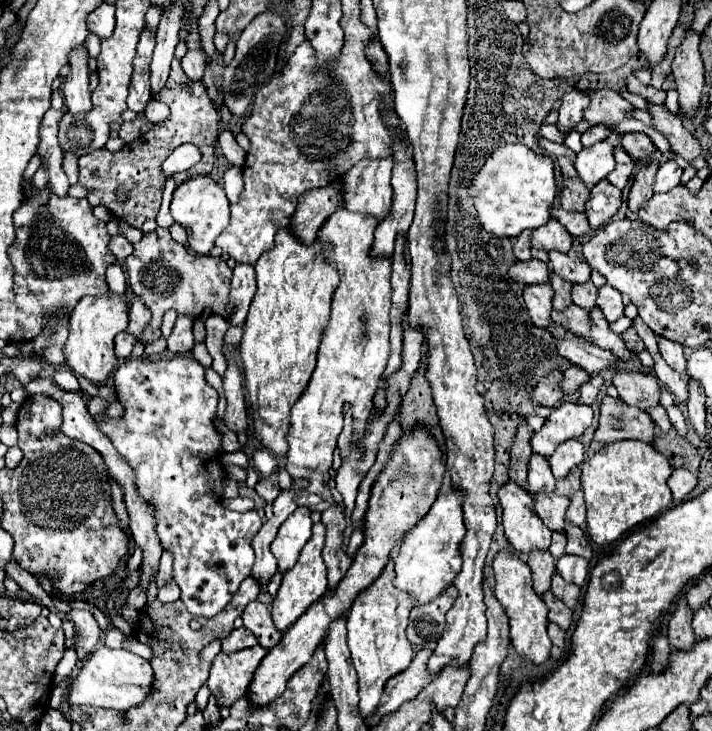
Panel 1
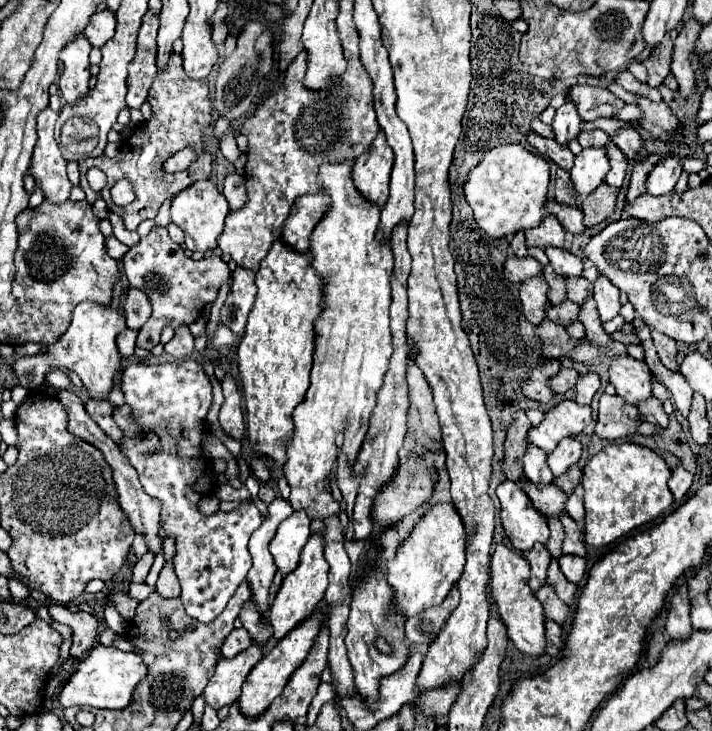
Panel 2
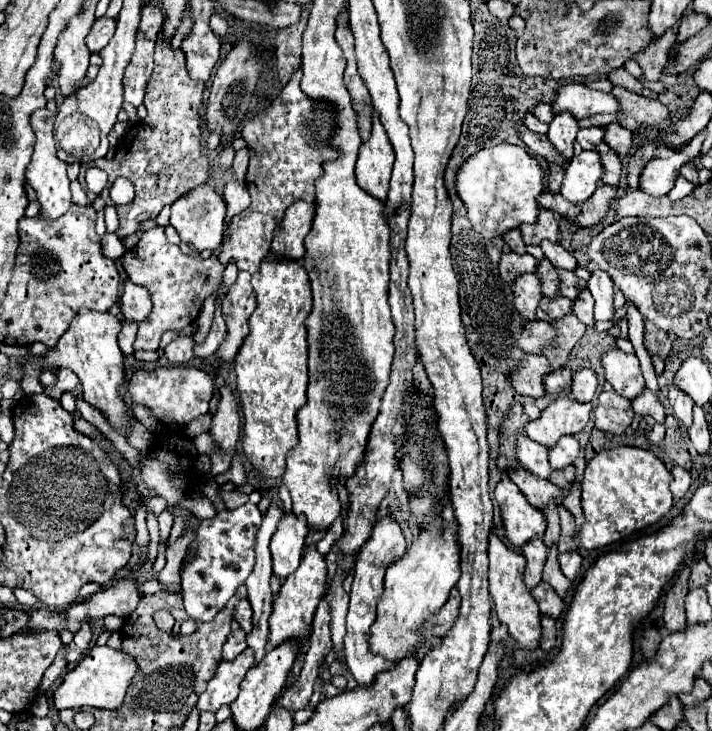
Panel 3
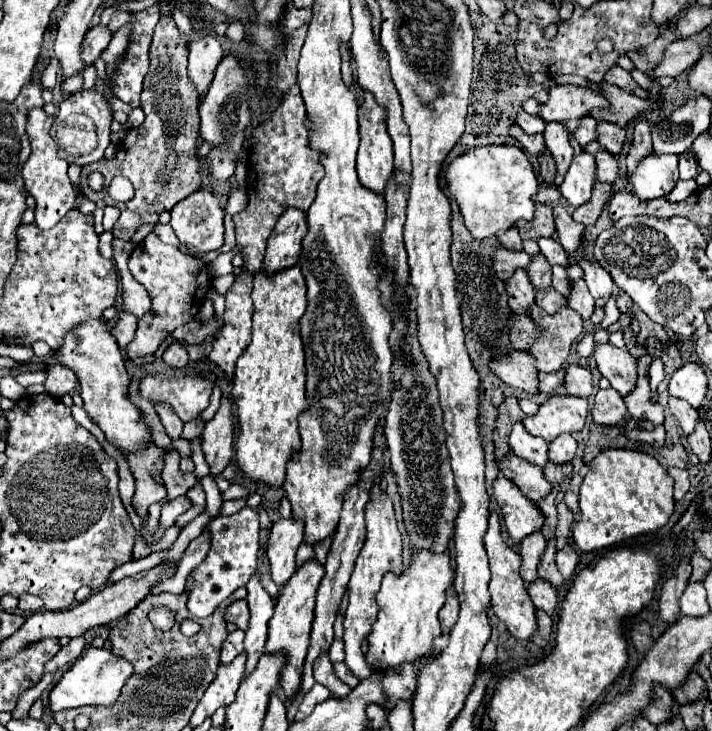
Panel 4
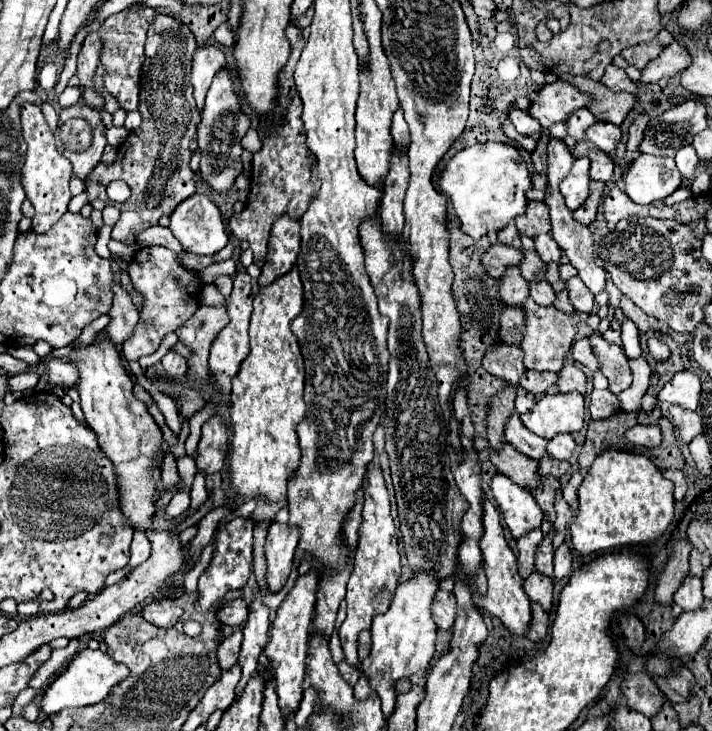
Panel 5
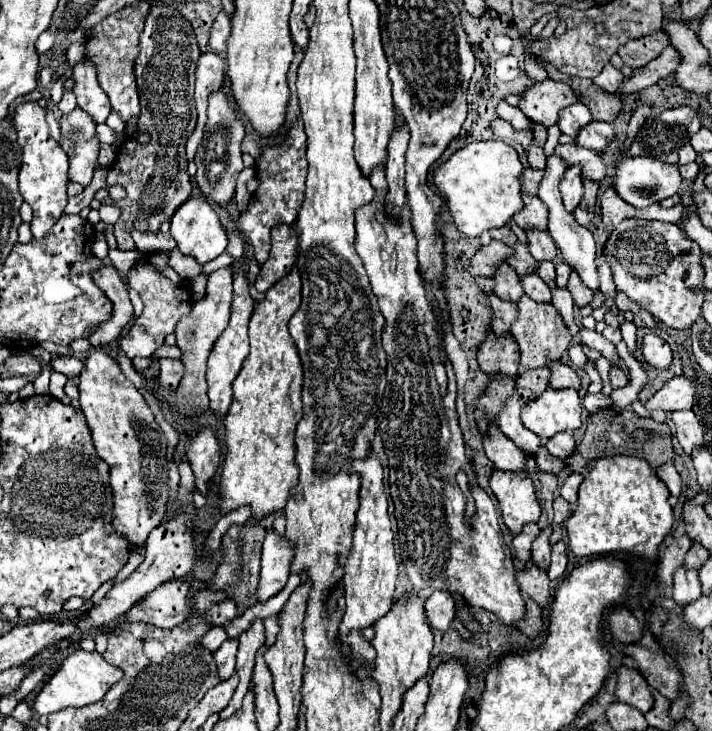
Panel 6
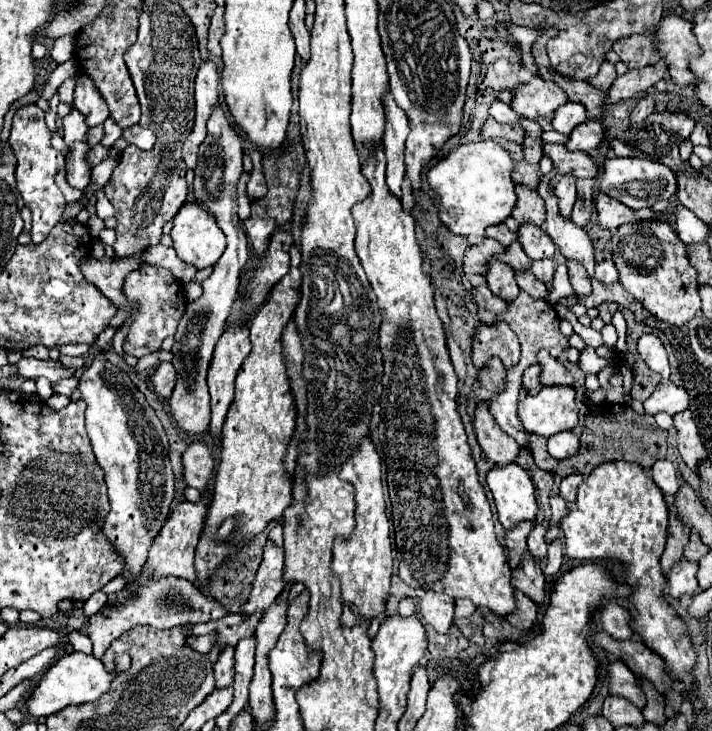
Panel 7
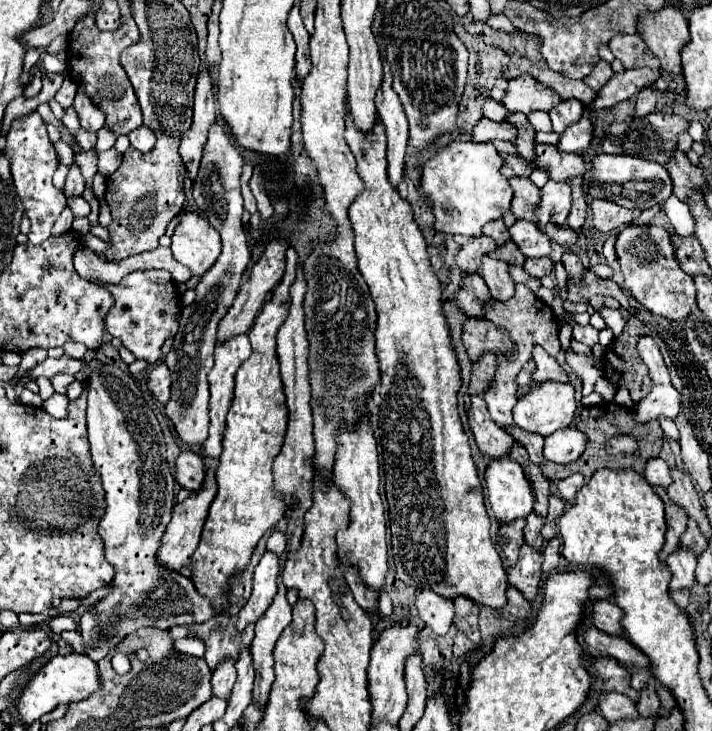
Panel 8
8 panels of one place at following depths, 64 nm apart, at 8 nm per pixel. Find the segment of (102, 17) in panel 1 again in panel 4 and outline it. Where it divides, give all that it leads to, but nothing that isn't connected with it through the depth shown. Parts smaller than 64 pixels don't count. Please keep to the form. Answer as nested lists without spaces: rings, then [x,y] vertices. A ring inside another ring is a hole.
[[[98,24],[98,26],[90,28],[90,32],[86,34],[86,38],[82,42],[82,46],[84,46],[82,58],[86,60],[86,64],[92,64],[102,54],[102,50],[108,46],[110,38],[112,38],[112,32],[108,30],[108,26]]]

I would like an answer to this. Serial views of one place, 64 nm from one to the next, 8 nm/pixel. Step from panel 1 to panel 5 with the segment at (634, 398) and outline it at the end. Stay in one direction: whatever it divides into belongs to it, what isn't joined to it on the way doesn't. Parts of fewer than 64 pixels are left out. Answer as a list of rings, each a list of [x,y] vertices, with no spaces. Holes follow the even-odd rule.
[[[596,334],[590,336],[590,344],[592,344],[592,350],[596,352],[600,372],[610,382],[610,390],[614,394],[624,392],[632,384],[632,370],[628,366],[628,356],[624,354],[624,350],[620,346],[608,344],[602,336],[596,336]]]

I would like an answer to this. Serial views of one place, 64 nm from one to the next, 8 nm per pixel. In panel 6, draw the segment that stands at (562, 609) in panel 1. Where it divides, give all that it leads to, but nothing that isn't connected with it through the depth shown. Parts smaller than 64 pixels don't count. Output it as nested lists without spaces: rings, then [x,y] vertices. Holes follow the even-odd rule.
[[[534,564],[526,566],[526,570],[518,572],[518,584],[524,596],[532,598],[538,606],[546,608],[550,604],[550,578],[544,570]]]

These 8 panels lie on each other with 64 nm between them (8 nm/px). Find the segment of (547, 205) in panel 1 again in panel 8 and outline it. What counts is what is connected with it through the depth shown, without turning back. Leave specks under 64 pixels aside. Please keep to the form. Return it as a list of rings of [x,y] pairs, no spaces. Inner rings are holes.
[[[452,142],[422,166],[422,194],[434,204],[434,228],[446,234],[482,236],[482,226],[510,210],[512,188],[502,174],[504,158],[492,142]]]

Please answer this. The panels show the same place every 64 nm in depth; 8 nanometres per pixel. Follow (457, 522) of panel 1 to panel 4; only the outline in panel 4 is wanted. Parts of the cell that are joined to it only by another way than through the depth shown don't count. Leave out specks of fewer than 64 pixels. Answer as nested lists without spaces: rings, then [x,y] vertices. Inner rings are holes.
[[[420,548],[410,558],[408,568],[400,574],[386,574],[380,592],[376,594],[380,610],[368,636],[366,656],[378,670],[394,668],[402,662],[416,662],[418,658],[432,654],[432,642],[440,634],[438,612],[446,602],[446,590],[452,586],[454,578],[452,552],[448,550],[444,554],[436,554],[426,548]]]

